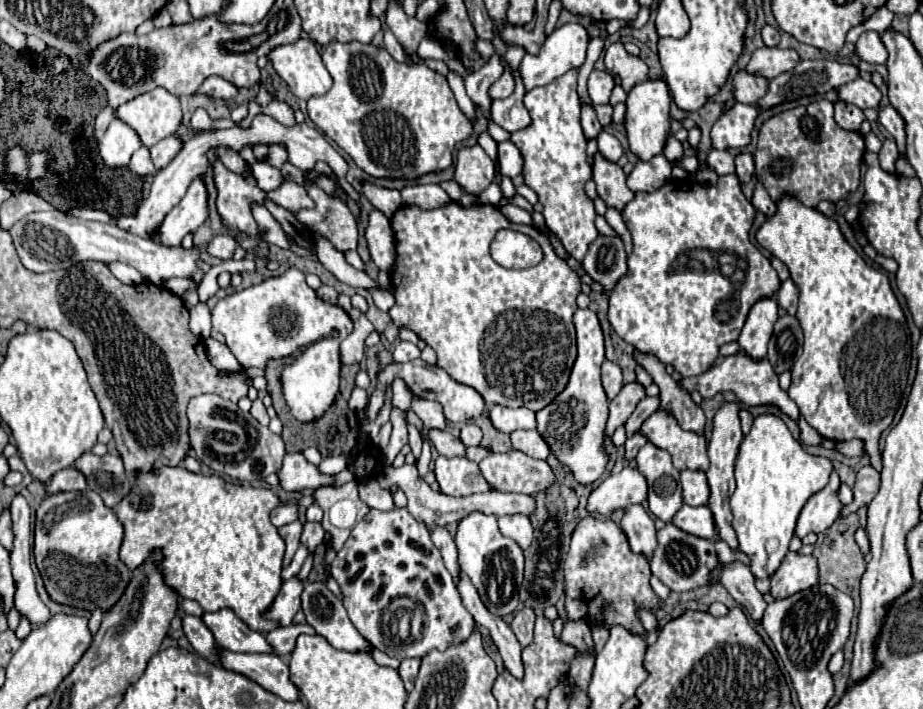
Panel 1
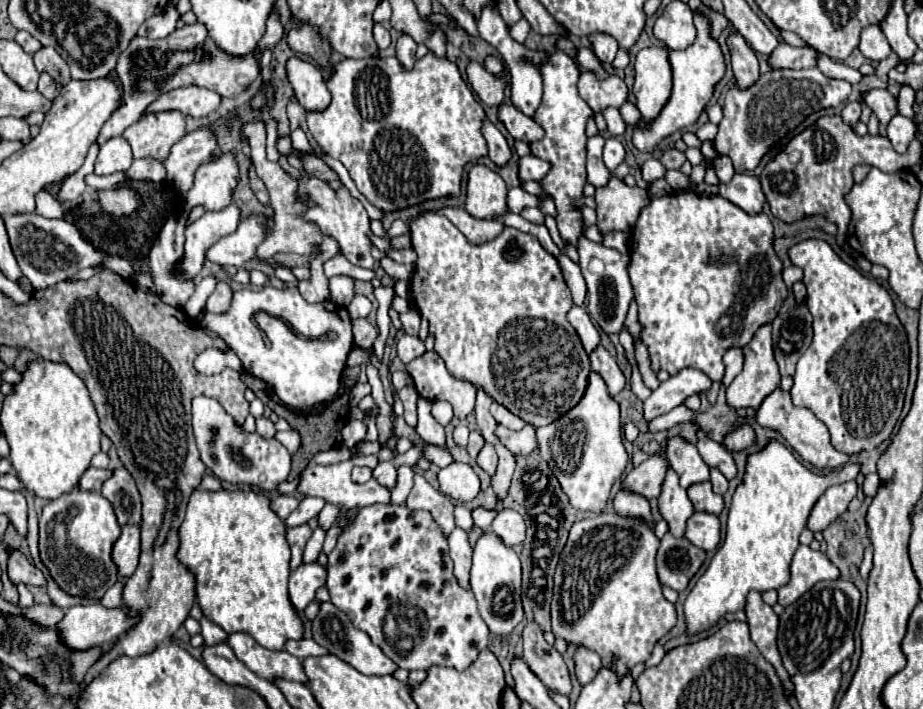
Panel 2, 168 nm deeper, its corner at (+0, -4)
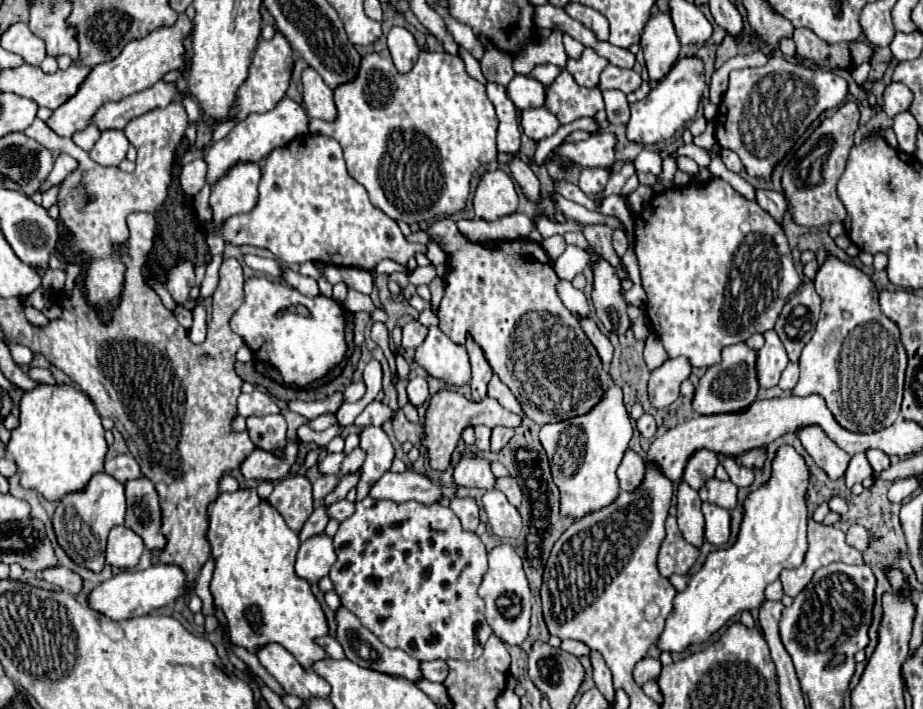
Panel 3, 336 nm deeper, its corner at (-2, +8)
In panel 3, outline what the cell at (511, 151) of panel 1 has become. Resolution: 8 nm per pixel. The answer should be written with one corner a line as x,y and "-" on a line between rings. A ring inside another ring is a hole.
597,131
591,133
589,139
585,141
577,141
577,143
563,143
557,149
557,155
569,157
571,161
575,161
577,165
585,167
605,167
609,169
615,161
615,135
613,133
605,133
605,131

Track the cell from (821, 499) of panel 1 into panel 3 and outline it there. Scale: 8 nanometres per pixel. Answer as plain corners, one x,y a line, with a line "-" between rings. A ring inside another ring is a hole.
857,453
851,457
849,469
845,473
845,483
847,483
847,487
853,487
855,483
861,483
863,479
867,479
871,475
873,475
873,469
871,469
865,453

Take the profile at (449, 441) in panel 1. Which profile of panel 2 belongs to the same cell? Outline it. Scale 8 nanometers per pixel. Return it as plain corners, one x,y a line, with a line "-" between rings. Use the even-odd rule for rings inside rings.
419,397
417,407
419,407
419,423
415,431
423,437
423,441
437,447
445,447
445,429
431,417
431,401

